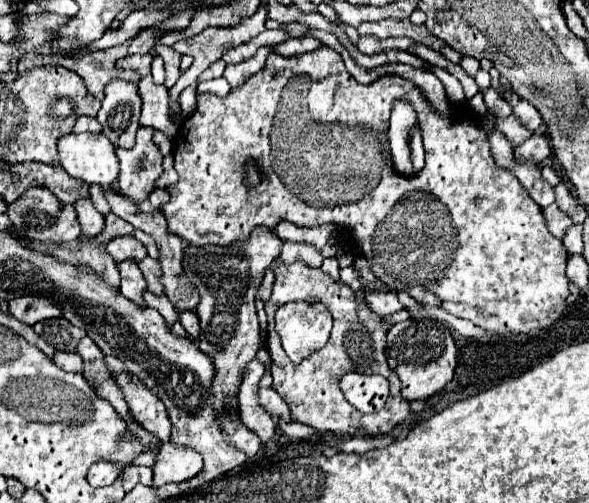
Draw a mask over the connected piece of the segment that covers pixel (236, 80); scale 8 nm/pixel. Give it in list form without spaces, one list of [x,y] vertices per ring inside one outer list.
[[[263,46],[259,48],[255,56],[249,58],[247,62],[227,65],[223,77],[229,82],[231,88],[239,88],[249,76],[253,76],[259,68],[263,68],[263,62],[265,62],[265,58],[269,56],[271,48],[271,46]]]

